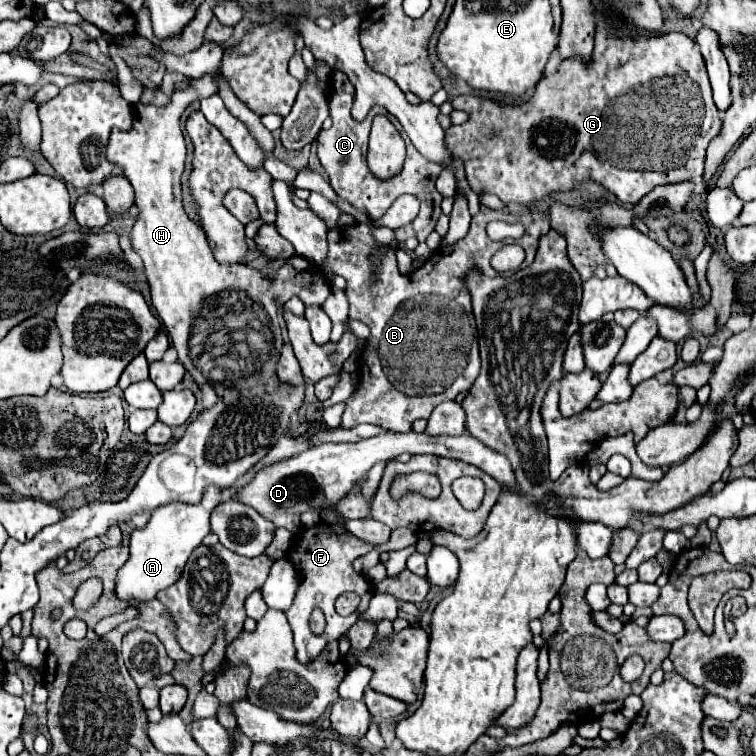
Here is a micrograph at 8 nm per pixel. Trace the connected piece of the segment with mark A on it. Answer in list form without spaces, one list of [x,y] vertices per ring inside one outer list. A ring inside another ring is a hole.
[[[207,487],[205,495],[201,497],[201,503],[197,505],[167,503],[165,507],[157,507],[149,523],[143,529],[135,529],[131,533],[131,557],[119,569],[117,597],[125,601],[149,601],[157,595],[157,591],[173,585],[179,579],[193,549],[199,547],[203,537],[211,533],[209,515],[221,501],[225,501],[225,493],[217,491],[217,487]]]

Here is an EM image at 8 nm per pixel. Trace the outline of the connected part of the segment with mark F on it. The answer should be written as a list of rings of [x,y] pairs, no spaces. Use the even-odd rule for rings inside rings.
[[[361,479],[361,483],[357,483],[357,487],[353,487],[353,491],[349,495],[345,495],[345,499],[341,499],[341,503],[337,503],[337,507],[331,509],[331,511],[337,513],[335,521],[321,521],[315,527],[309,527],[309,529],[301,527],[295,533],[295,541],[291,539],[287,559],[295,565],[297,573],[299,573],[299,587],[297,587],[293,605],[285,611],[285,615],[287,615],[287,621],[289,621],[291,629],[293,629],[297,659],[301,663],[309,663],[311,659],[315,659],[325,649],[325,645],[329,641],[339,639],[357,621],[359,613],[349,615],[349,617],[337,615],[333,603],[341,593],[347,593],[347,591],[357,593],[361,597],[361,603],[359,603],[357,611],[361,611],[361,613],[367,609],[369,599],[373,595],[373,585],[369,583],[369,579],[365,575],[359,575],[359,573],[353,571],[353,561],[357,557],[363,557],[365,553],[369,553],[373,549],[373,545],[353,537],[345,527],[347,519],[361,519],[361,517],[367,517],[371,513],[371,501],[361,491],[363,481],[365,479]],[[315,607],[319,607],[327,617],[327,627],[325,627],[323,635],[313,635],[309,631],[309,625],[307,625],[309,615],[311,615],[311,611]]]

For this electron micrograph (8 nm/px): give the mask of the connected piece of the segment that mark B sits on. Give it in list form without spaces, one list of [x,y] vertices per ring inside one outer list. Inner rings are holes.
[[[401,195],[391,207],[389,207],[389,211],[381,217],[381,219],[377,219],[377,221],[371,221],[371,223],[355,223],[355,225],[349,225],[349,227],[335,227],[335,229],[331,229],[329,231],[329,255],[327,255],[327,261],[329,261],[329,269],[333,271],[333,273],[337,273],[337,275],[341,275],[341,277],[345,277],[347,279],[347,297],[349,297],[349,317],[351,319],[359,319],[359,321],[363,321],[369,329],[371,329],[371,335],[369,335],[369,339],[365,341],[365,347],[363,347],[363,351],[359,353],[359,369],[357,369],[357,377],[359,377],[359,383],[357,383],[357,389],[355,389],[355,393],[345,401],[345,413],[343,413],[343,423],[341,423],[341,427],[347,427],[347,429],[351,429],[351,427],[355,427],[355,425],[359,425],[359,423],[371,423],[371,425],[377,425],[377,427],[381,427],[381,429],[389,429],[389,431],[409,431],[411,429],[411,423],[415,421],[415,419],[429,419],[429,415],[431,415],[431,411],[437,407],[437,403],[441,403],[441,401],[451,401],[451,399],[455,399],[461,391],[469,391],[471,389],[471,385],[475,383],[475,379],[477,379],[477,375],[479,375],[479,367],[481,367],[481,361],[479,361],[479,345],[477,345],[477,325],[475,325],[475,317],[473,317],[473,307],[471,307],[471,299],[469,299],[469,291],[467,291],[467,287],[465,287],[465,275],[467,275],[467,271],[471,271],[471,269],[477,269],[477,271],[481,271],[483,275],[487,275],[487,277],[499,277],[501,273],[497,273],[495,269],[491,269],[489,267],[489,259],[491,259],[491,255],[493,255],[493,251],[497,251],[503,243],[507,243],[507,241],[499,241],[499,243],[495,243],[495,241],[491,241],[489,237],[487,237],[487,233],[485,233],[485,227],[487,227],[487,223],[489,221],[493,221],[493,219],[499,219],[499,221],[509,221],[509,223],[523,223],[525,225],[525,235],[521,237],[521,239],[517,239],[517,241],[511,241],[511,243],[517,243],[517,245],[521,245],[523,249],[525,249],[525,253],[527,253],[527,257],[525,257],[525,261],[523,261],[523,265],[531,265],[533,263],[533,259],[535,259],[535,253],[537,253],[537,245],[539,245],[539,239],[543,237],[543,235],[547,235],[549,233],[549,229],[551,229],[551,225],[549,225],[549,217],[545,217],[543,213],[523,213],[523,215],[511,215],[511,213],[507,213],[507,211],[491,211],[491,209],[487,209],[487,211],[479,211],[475,217],[473,217],[473,221],[471,221],[471,229],[469,229],[469,233],[467,233],[467,237],[465,239],[461,239],[455,247],[441,247],[441,249],[437,249],[427,261],[425,261],[425,265],[421,265],[421,269],[417,269],[417,271],[413,271],[413,273],[409,273],[409,275],[401,275],[399,273],[399,269],[397,269],[397,259],[395,259],[395,249],[393,247],[389,247],[389,245],[381,245],[381,243],[377,243],[375,241],[375,237],[373,237],[373,227],[388,227],[388,228],[399,228],[403,225],[406,225],[410,221],[412,221],[418,214],[420,209],[420,202],[417,197],[413,197],[413,195]],[[377,249],[381,249],[383,251],[383,255],[381,255],[381,265],[373,265],[373,257],[375,257],[375,253],[377,253]]]

